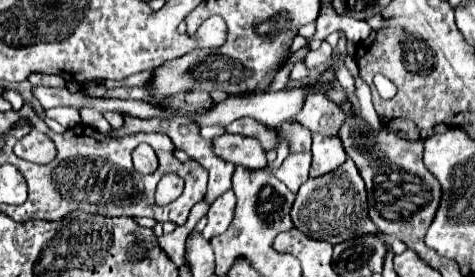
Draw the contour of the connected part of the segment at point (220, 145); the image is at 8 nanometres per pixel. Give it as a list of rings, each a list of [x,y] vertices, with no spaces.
[[[222,134],[212,138],[212,148],[216,156],[236,166],[246,166],[250,170],[266,166],[264,150],[254,138],[244,138],[240,134]]]

